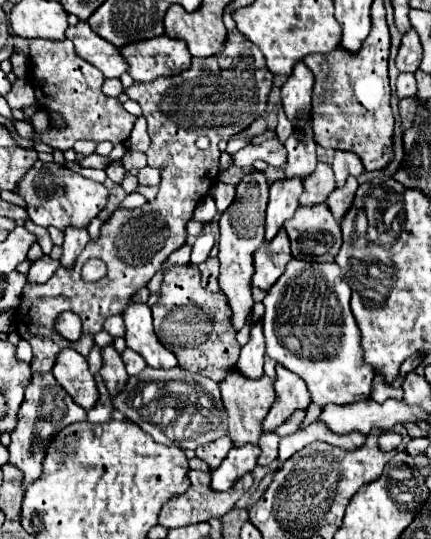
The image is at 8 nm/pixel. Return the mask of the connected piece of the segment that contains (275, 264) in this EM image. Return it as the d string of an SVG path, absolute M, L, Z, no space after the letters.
M280 229L272 241L264 241L262 247L254 253L256 273L252 277L252 285L268 291L268 287L272 287L276 279L280 279L280 271L284 271L288 259L292 259L288 235L284 229Z

